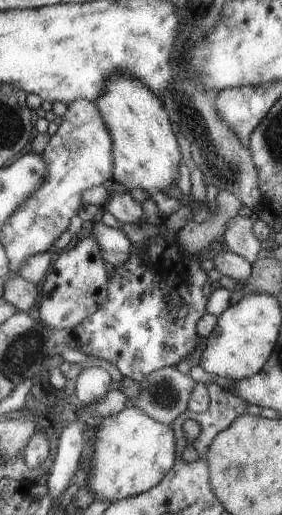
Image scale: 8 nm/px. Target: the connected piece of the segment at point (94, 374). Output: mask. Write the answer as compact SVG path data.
M101 367L84 368L75 381L74 394L81 405L95 404L110 391L110 377Z

